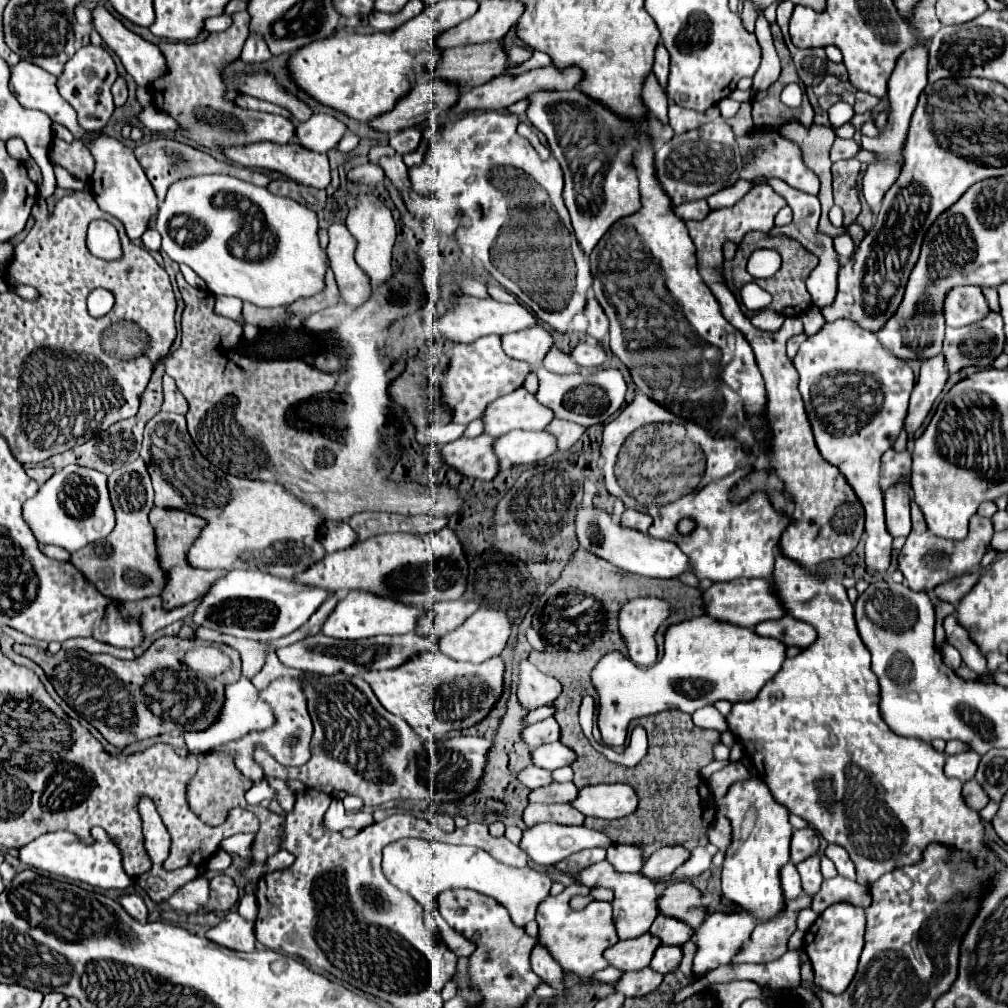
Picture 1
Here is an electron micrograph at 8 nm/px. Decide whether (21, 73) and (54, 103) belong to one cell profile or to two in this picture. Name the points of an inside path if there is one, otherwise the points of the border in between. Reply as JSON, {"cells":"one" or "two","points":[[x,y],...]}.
{"cells":"one","points":[[32,89]]}

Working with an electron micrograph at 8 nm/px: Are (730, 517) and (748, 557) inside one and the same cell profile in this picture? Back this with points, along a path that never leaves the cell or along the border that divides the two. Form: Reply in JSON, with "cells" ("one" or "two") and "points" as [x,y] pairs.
{"cells":"one","points":[[754,541]]}

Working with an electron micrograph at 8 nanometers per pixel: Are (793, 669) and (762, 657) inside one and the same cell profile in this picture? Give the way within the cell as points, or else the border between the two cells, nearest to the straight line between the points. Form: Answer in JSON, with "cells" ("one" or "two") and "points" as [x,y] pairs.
{"cells":"two","points":[[732,703],[749,702],[756,698],[760,690],[766,685],[766,682],[774,674],[778,673],[787,657]]}

